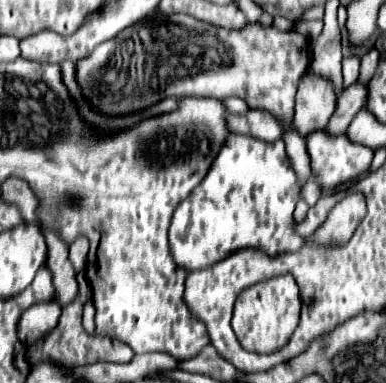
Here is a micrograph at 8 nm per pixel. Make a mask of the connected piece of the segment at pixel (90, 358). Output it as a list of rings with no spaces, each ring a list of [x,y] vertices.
[[[85,271],[77,273],[77,283],[79,283],[79,293],[77,293],[75,301],[69,303],[67,307],[63,307],[59,325],[49,335],[45,335],[43,339],[35,341],[29,347],[29,361],[33,365],[39,361],[55,361],[63,367],[85,367],[89,363],[95,363],[97,359],[111,361],[111,363],[129,363],[135,355],[133,349],[129,349],[129,345],[125,345],[117,339],[111,339],[111,337],[91,337],[85,333],[85,329],[81,325],[81,313],[83,313],[85,303],[91,299],[91,289],[89,289],[89,281],[85,277]]]

